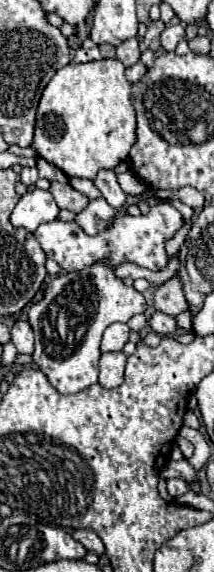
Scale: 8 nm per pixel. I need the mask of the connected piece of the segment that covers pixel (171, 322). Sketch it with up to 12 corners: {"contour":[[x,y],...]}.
{"contour":[[161,313],[151,317],[149,325],[159,335],[177,331],[175,319]]}

